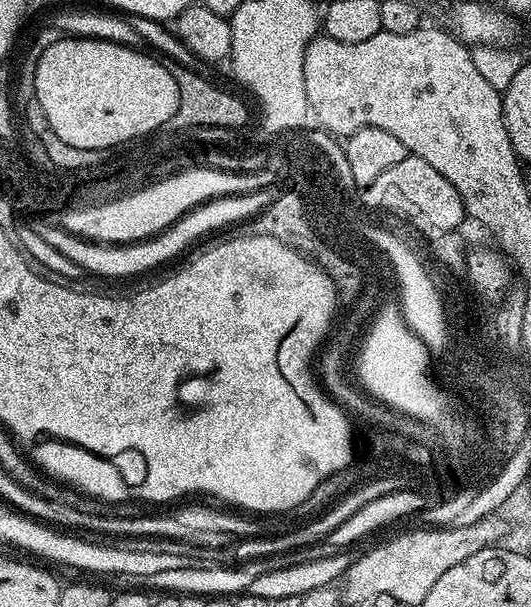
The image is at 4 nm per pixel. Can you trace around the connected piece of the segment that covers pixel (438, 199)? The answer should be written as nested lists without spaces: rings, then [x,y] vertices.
[[[412,154],[403,158],[403,162],[391,166],[391,170],[379,174],[371,186],[363,189],[363,204],[366,209],[382,208],[393,216],[402,216],[410,220],[414,229],[420,229],[425,234],[456,232],[462,227],[460,224],[467,220],[465,207],[455,186],[451,186],[451,182],[447,182],[435,166]]]

